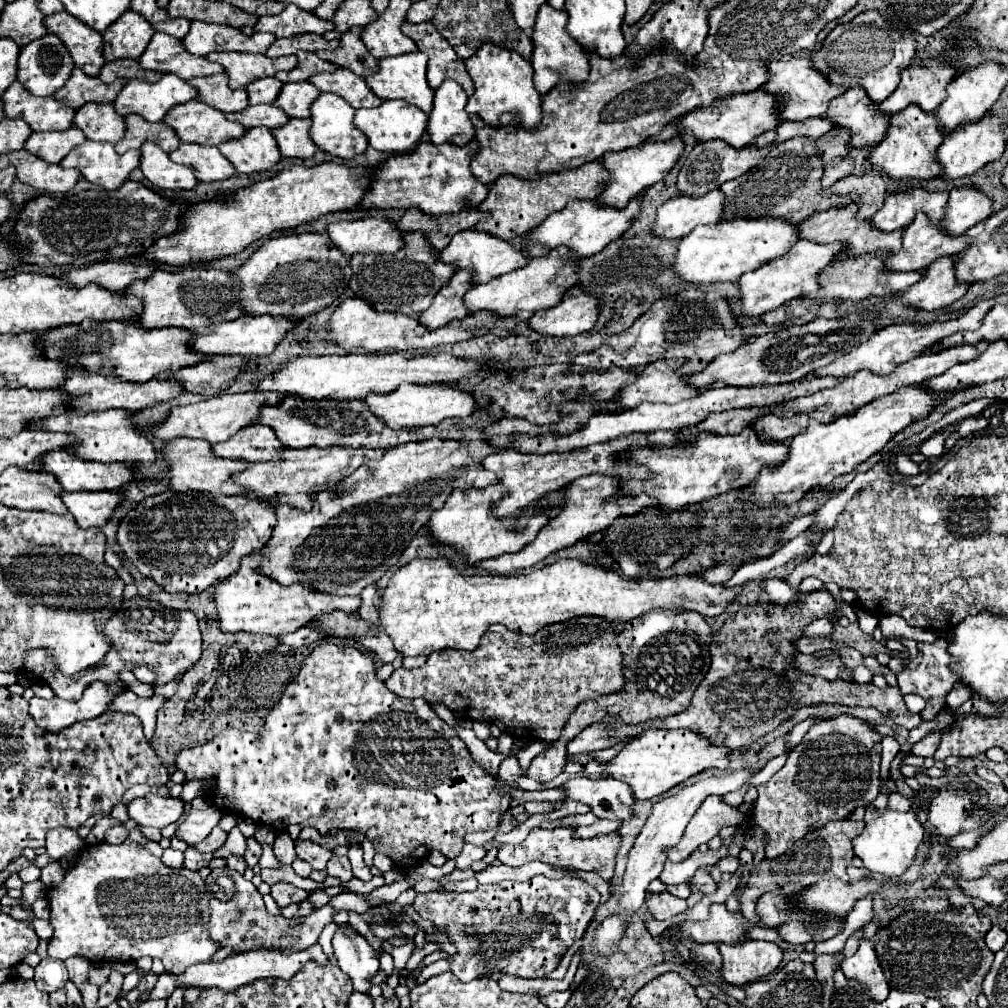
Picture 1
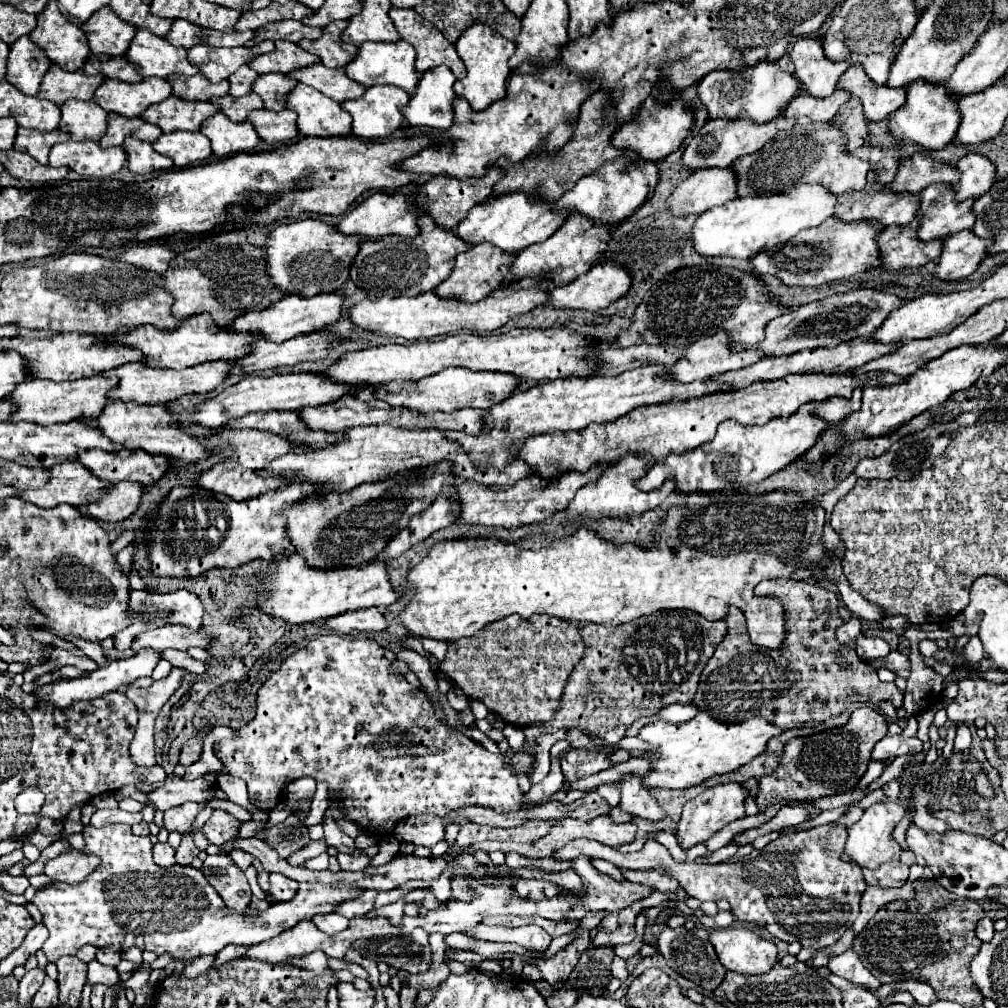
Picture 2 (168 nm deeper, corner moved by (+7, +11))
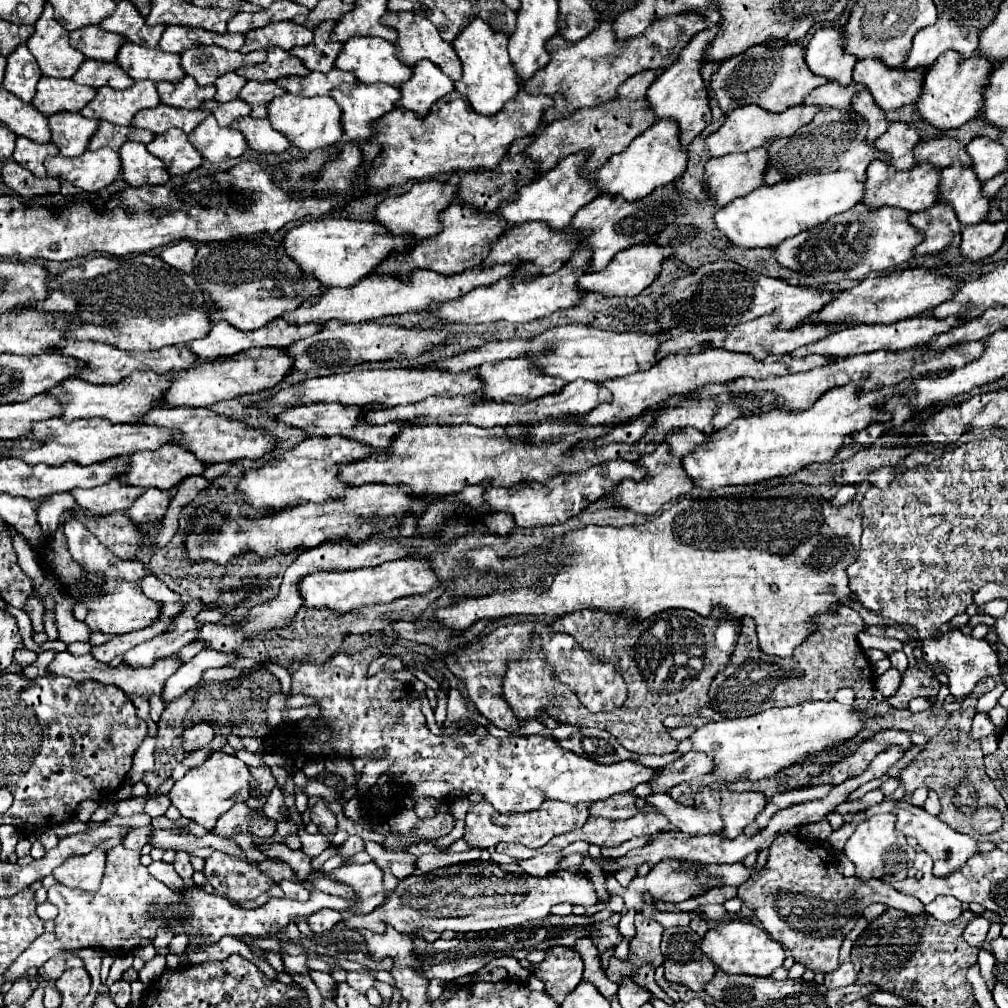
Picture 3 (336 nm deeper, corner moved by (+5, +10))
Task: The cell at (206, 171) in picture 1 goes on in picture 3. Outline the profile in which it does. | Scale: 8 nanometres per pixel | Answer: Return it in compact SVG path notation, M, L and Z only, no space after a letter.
M178 128L158 134L154 142L148 144L148 150L166 164L170 174L188 174L204 160L202 154L188 140L186 132Z

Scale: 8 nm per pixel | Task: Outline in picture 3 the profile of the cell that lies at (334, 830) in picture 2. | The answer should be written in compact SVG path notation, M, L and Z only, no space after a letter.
M318 802L318 804L312 808L312 822L318 824L320 834L330 836L330 838L336 834L336 826L338 826L336 814L334 814L330 808L326 808L324 802Z

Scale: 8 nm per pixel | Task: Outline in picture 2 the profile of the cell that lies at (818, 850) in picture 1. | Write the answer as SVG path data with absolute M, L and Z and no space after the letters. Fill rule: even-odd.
M822 825L810 831L786 833L780 839L766 845L762 851L752 851L748 857L736 863L678 863L670 853L654 839L650 839L638 853L620 853L608 845L598 845L588 839L574 839L552 855L558 861L572 861L578 855L600 857L626 869L656 869L668 873L680 881L690 897L700 901L726 899L732 913L740 921L750 921L766 927L770 935L784 943L798 941L802 947L824 949L834 945L860 911L860 897L866 891L866 881L856 863L840 861L846 843L846 827ZM664 865L664 869L660 867ZM820 903L842 903L848 907L822 907Z

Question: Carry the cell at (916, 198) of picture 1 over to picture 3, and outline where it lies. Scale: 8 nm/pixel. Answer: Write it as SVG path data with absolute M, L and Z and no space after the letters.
M934 138L916 144L914 158L916 164L928 164L938 170L944 170L954 162L960 162L962 166L970 166L970 156L966 152L966 146L952 138Z

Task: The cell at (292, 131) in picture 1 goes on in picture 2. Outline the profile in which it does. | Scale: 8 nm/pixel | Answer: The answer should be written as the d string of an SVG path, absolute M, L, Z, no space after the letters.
M256 109L248 113L246 121L254 125L258 137L264 143L288 143L298 137L296 113L290 109L282 109L282 111Z

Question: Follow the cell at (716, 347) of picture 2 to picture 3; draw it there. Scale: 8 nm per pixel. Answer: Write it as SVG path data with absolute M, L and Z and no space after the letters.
M762 316L758 320L738 324L726 336L726 344L722 348L726 352L740 352L740 354L748 354L748 356L752 356L756 360L764 360L766 356L788 354L794 348L812 344L814 340L820 340L822 336L828 336L832 332L832 328L810 328L810 324L804 324L802 328L796 328L796 330L776 330L776 324L778 324L778 316Z

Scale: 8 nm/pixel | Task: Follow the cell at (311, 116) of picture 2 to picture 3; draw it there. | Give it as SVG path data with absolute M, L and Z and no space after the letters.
M286 92L284 96L278 96L270 102L270 114L268 120L274 124L276 130L280 130L288 140L306 150L312 152L316 148L326 148L332 144L338 144L342 140L342 110L330 96L296 96Z

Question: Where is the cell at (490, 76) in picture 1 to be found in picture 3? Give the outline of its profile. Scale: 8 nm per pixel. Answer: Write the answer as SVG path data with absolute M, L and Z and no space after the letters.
M472 20L468 28L462 30L462 36L452 42L458 58L462 60L464 76L456 82L456 90L464 94L470 106L484 116L498 114L508 100L516 96L520 90L518 74L514 72L510 58L508 58L508 36L502 32L494 32L486 22Z

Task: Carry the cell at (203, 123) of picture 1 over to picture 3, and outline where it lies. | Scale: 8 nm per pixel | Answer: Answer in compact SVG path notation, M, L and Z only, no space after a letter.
M156 106L150 110L142 110L134 116L132 124L136 128L148 128L156 134L164 134L170 128L180 128L186 134L190 134L198 122L202 122L204 118L208 118L210 112L208 110L180 110L180 108L172 108L172 106Z

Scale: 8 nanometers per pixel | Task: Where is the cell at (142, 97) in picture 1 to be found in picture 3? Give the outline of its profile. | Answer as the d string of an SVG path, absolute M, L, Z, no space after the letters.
M138 80L126 90L114 90L104 86L98 90L96 98L88 102L80 112L88 118L108 120L118 126L128 126L136 112L144 108L154 108L160 104L156 84L152 80Z

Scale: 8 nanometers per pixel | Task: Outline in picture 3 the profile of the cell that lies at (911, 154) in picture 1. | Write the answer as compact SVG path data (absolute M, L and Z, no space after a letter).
M946 52L946 56L940 56L926 70L922 94L916 100L916 112L922 122L938 130L954 130L974 120L982 108L982 98L978 96L978 92L982 90L982 84L986 82L986 76L990 76L990 72L992 64L978 60L978 56L962 60L962 64L958 64L958 56L954 56L954 52Z

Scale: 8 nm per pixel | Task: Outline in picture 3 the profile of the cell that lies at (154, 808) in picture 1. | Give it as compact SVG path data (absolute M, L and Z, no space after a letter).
M218 750L210 754L208 762L202 768L190 770L182 780L174 784L170 790L170 800L184 818L190 818L212 830L222 812L228 812L236 802L246 802L250 798L250 788L254 788L254 778L248 772L246 764L232 754Z

